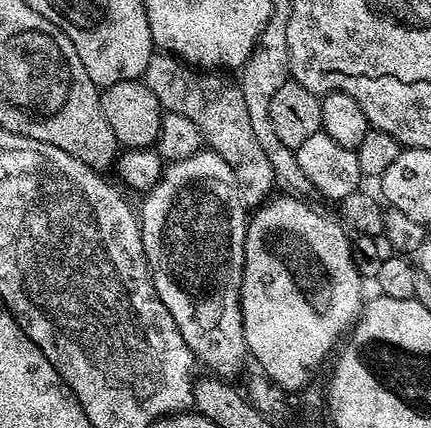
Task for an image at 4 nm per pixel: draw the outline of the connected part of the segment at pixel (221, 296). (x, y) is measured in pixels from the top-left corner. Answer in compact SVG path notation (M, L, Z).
M202 150L191 154L191 158L172 161L164 169L158 184L144 193L142 200L145 201L141 208L139 204L139 223L143 250L163 306L167 306L171 318L175 318L175 326L179 326L179 334L183 334L183 342L187 342L194 357L213 371L210 373L233 378L229 376L235 375L249 356L241 313L247 205L241 197L235 170L231 170L217 152Z

